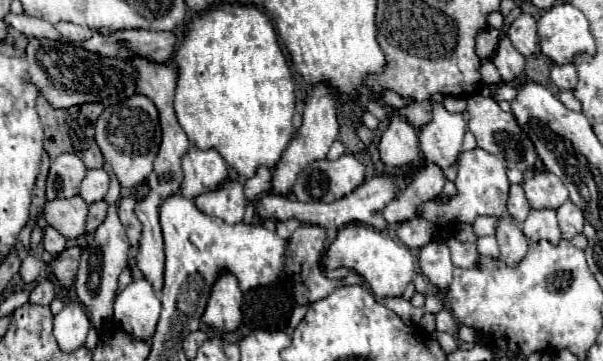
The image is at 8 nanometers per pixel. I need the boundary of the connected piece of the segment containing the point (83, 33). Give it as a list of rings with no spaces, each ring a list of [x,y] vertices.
[[[58,23],[56,29],[68,41],[84,41],[84,39],[90,39],[92,37],[92,31],[90,29],[80,27],[80,25],[74,25],[74,23]]]

